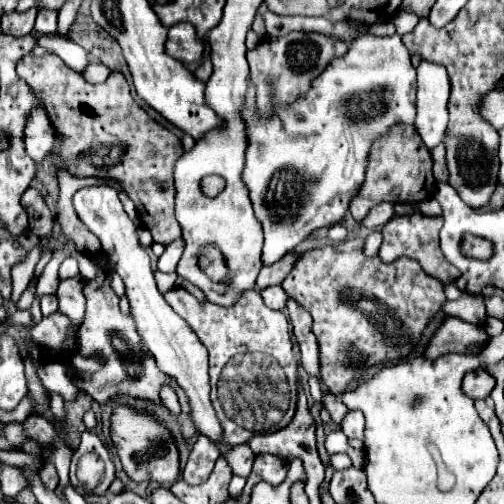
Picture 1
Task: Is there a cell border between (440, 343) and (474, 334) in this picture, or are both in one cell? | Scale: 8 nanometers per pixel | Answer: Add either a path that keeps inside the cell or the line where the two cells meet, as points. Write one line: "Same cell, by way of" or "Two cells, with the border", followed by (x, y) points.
Same cell, by way of (457, 338)

